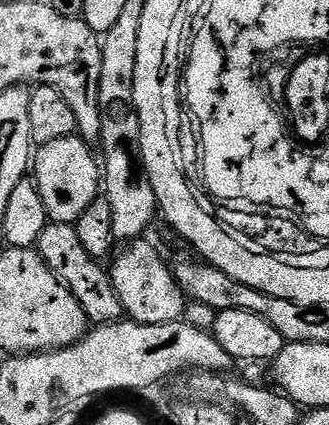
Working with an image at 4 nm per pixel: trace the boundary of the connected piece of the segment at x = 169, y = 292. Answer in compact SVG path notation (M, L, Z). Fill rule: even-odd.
M142 237L135 239L129 245L123 246L122 252L119 250L113 256L114 267L111 266L109 272L114 292L118 294L123 312L133 322L148 325L179 322L186 314L188 300L182 294L171 264L169 262L166 264L161 253L145 241L146 239Z

